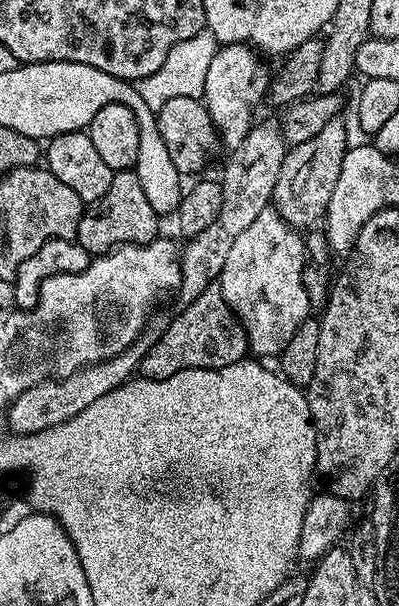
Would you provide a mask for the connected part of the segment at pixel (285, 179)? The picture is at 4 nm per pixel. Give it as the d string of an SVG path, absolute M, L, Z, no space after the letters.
M342 119L328 123L324 131L319 131L313 139L308 139L308 143L287 148L279 179L276 180L272 205L292 228L306 231L314 227L309 225L314 225L317 221L319 224L325 218L328 199L332 199L336 179L340 179L340 163L344 163L347 148L346 125Z

